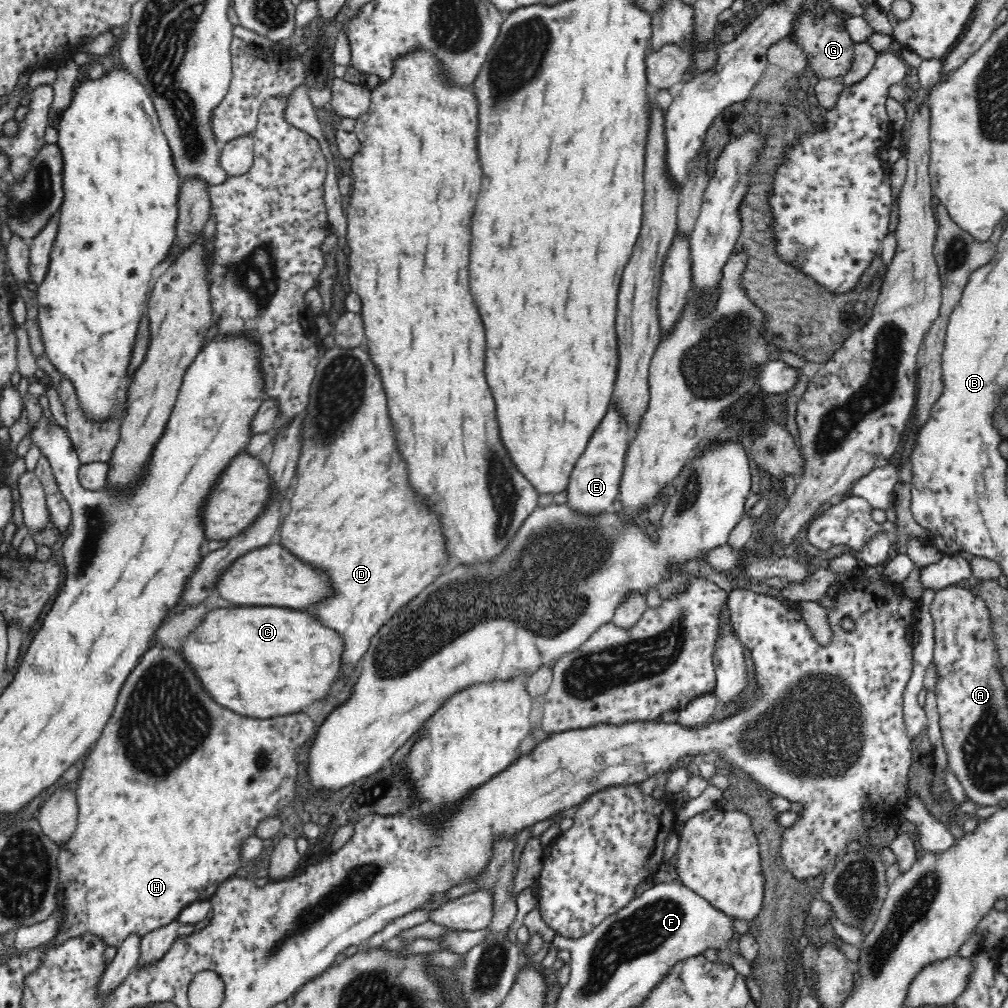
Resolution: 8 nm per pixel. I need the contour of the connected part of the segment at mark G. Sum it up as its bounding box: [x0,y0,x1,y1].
[789,8,857,82]

